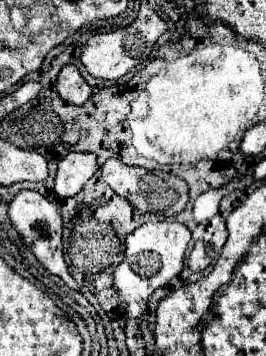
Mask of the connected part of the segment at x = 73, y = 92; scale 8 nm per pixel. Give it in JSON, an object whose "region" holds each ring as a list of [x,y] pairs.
{"region":[[[64,66],[56,80],[56,92],[68,104],[84,104],[92,96],[92,88],[80,76],[76,66]]]}

